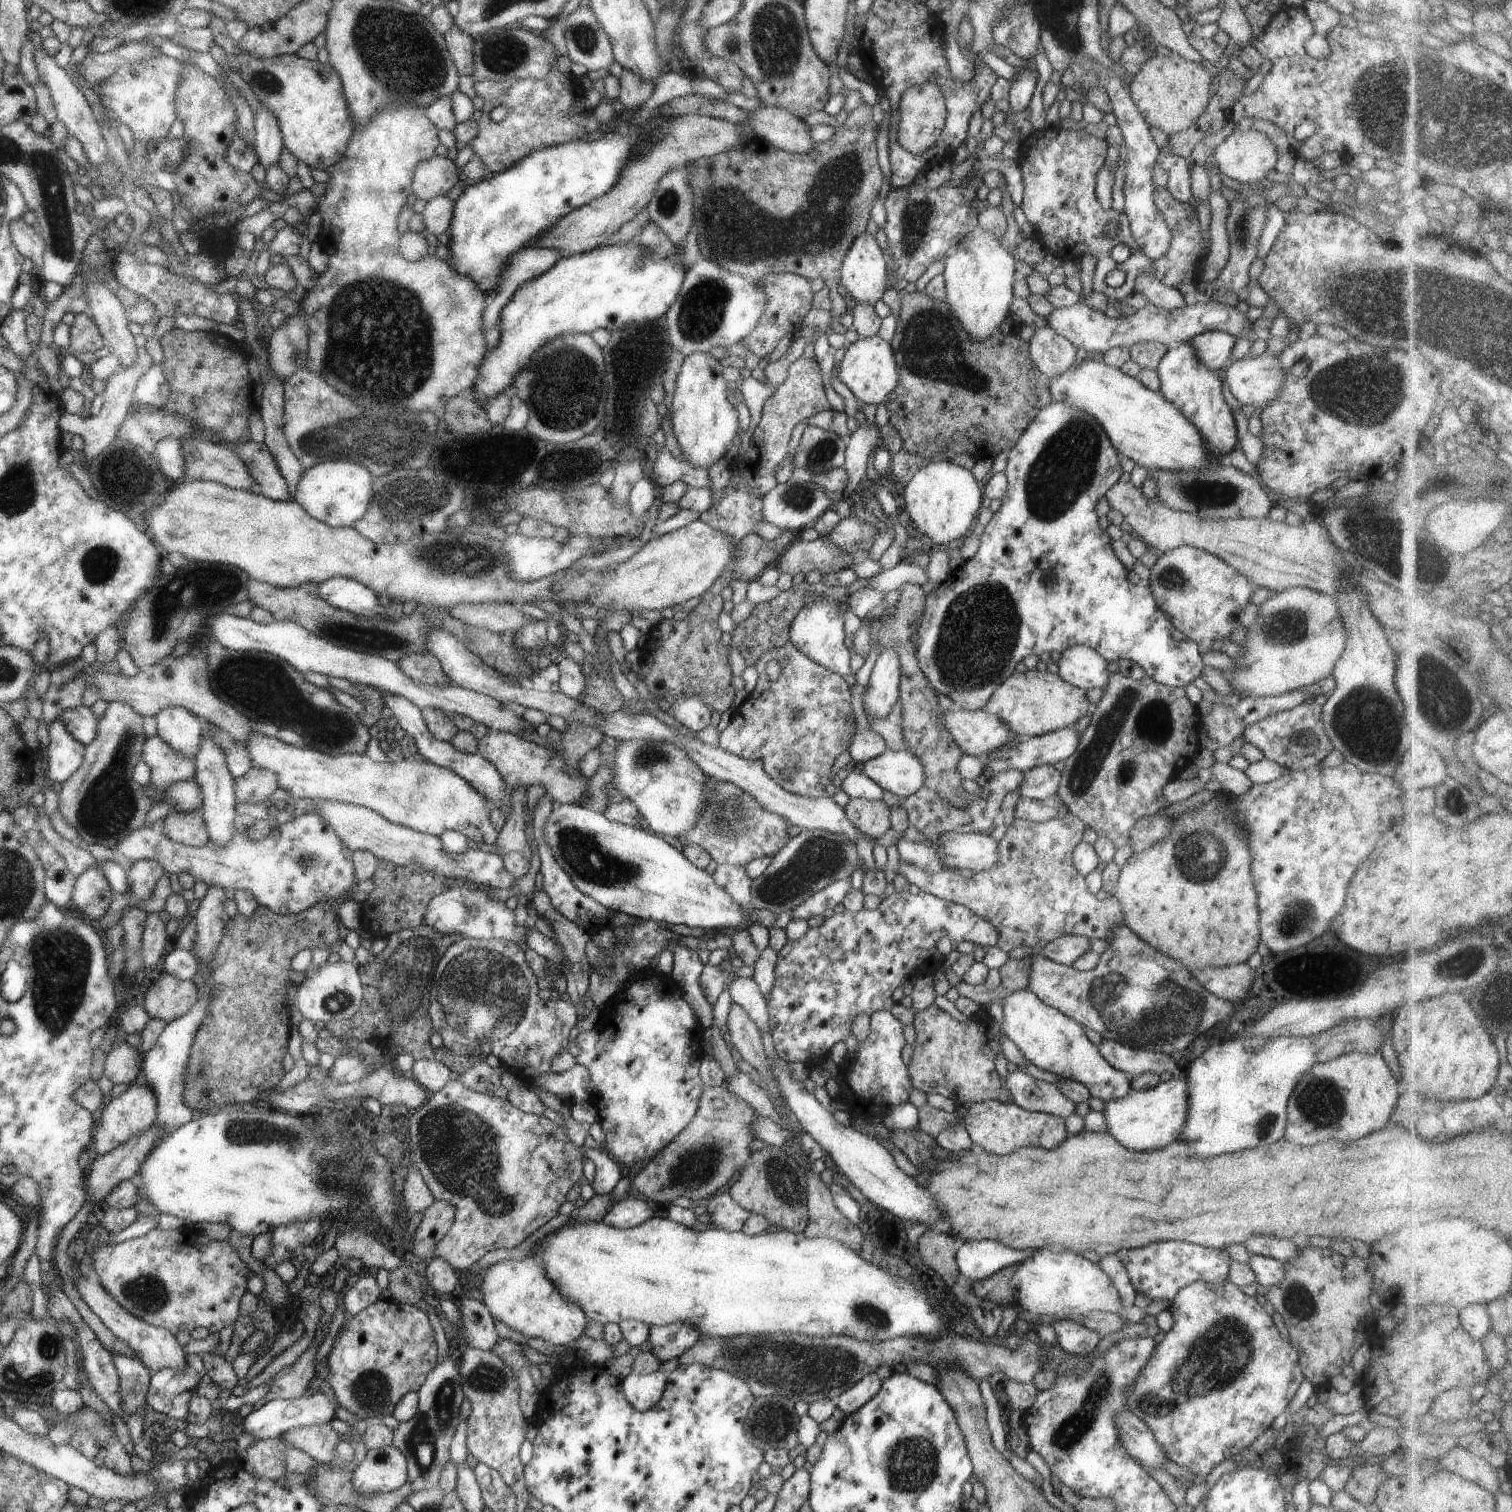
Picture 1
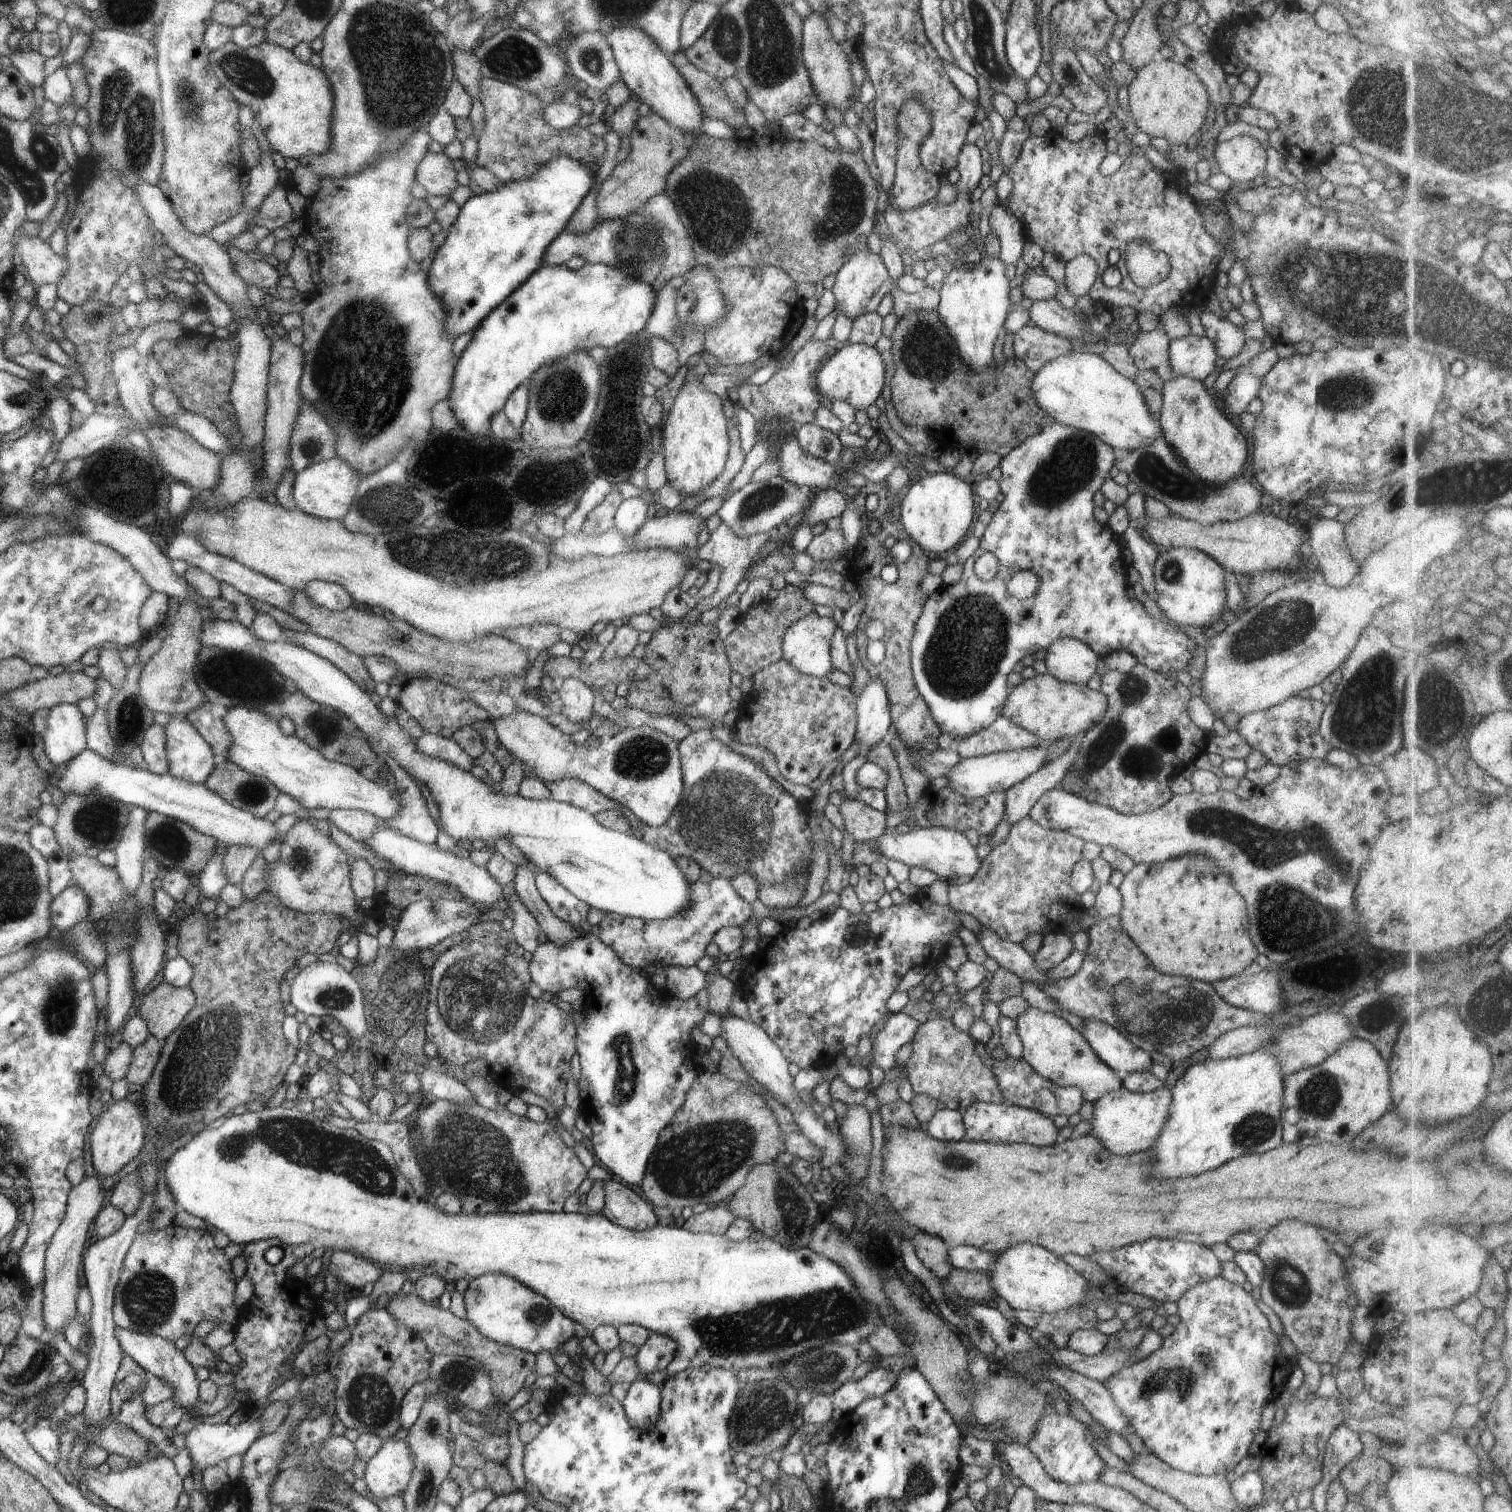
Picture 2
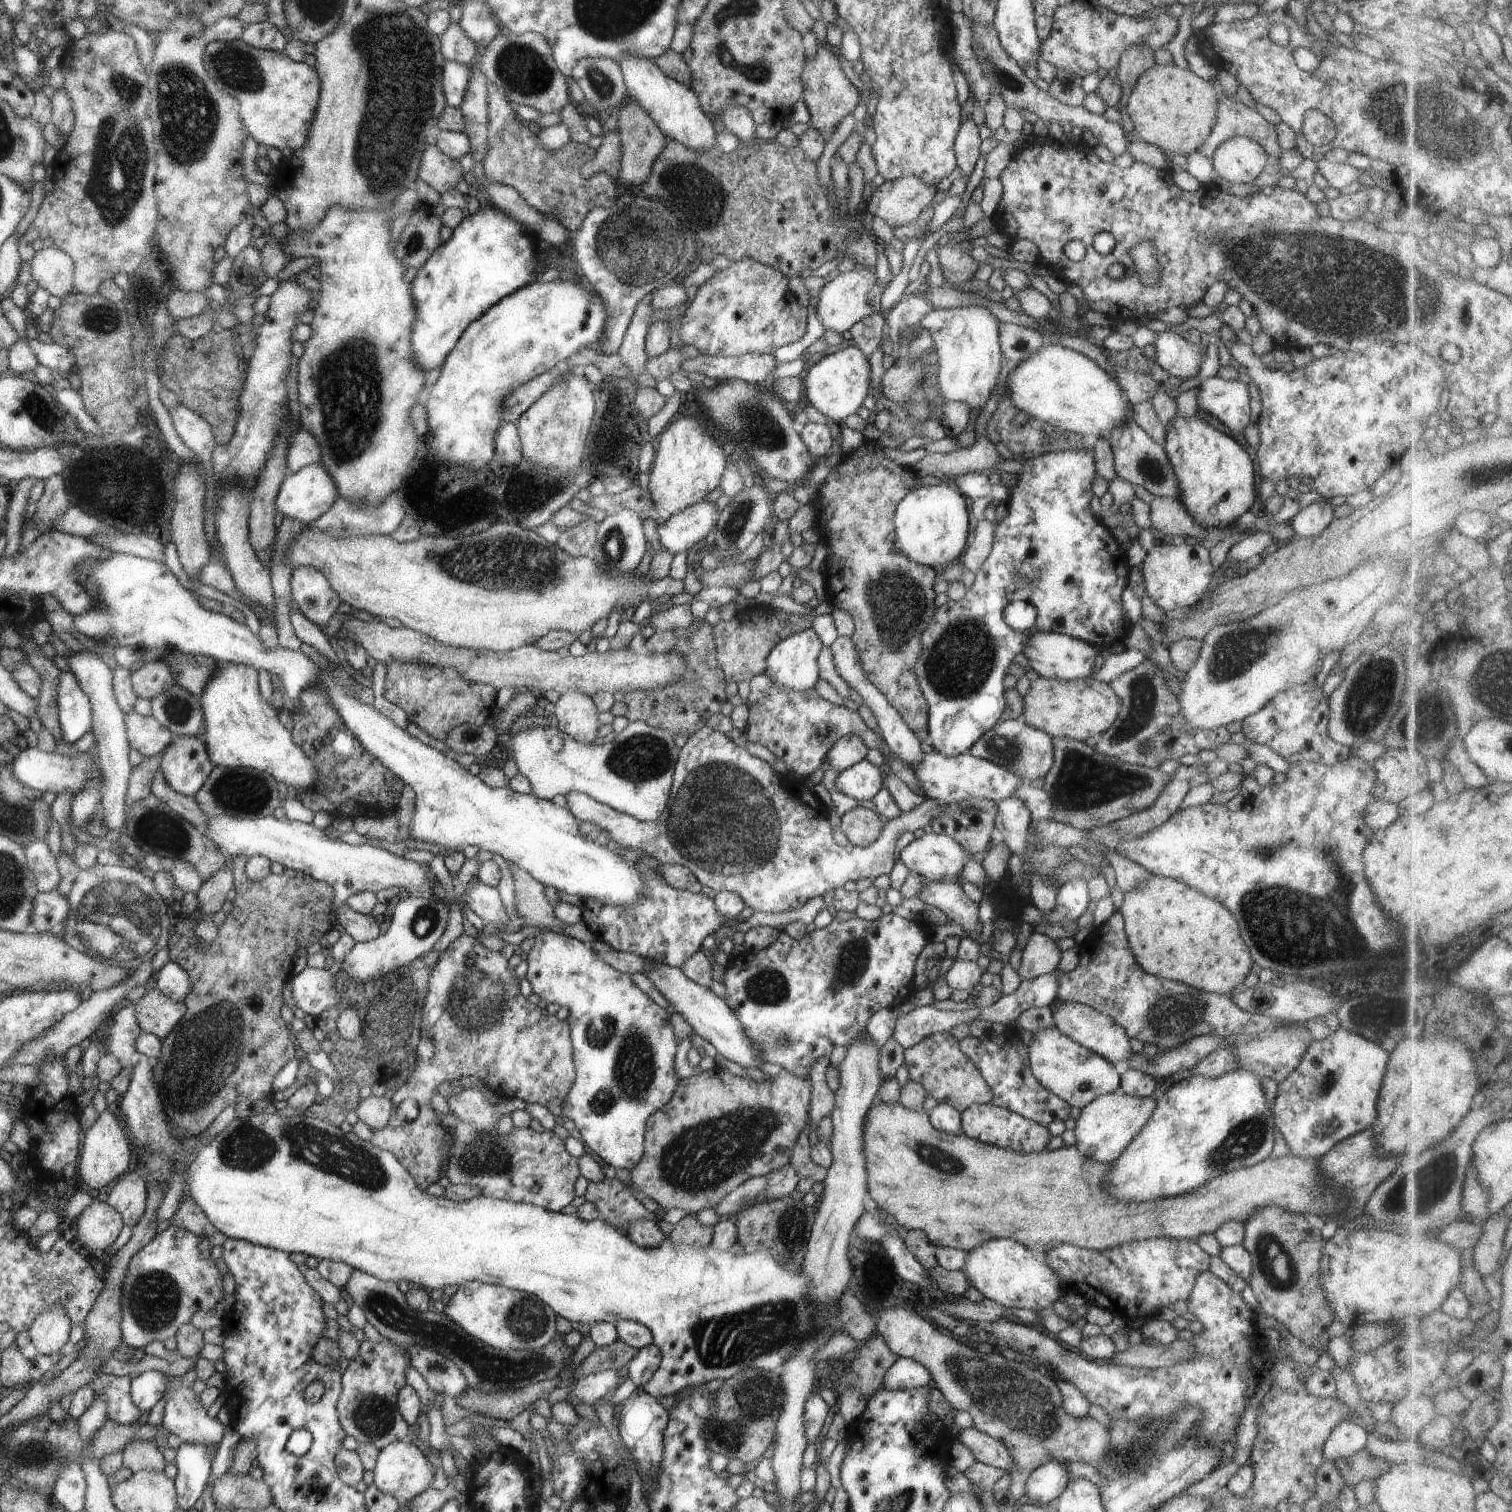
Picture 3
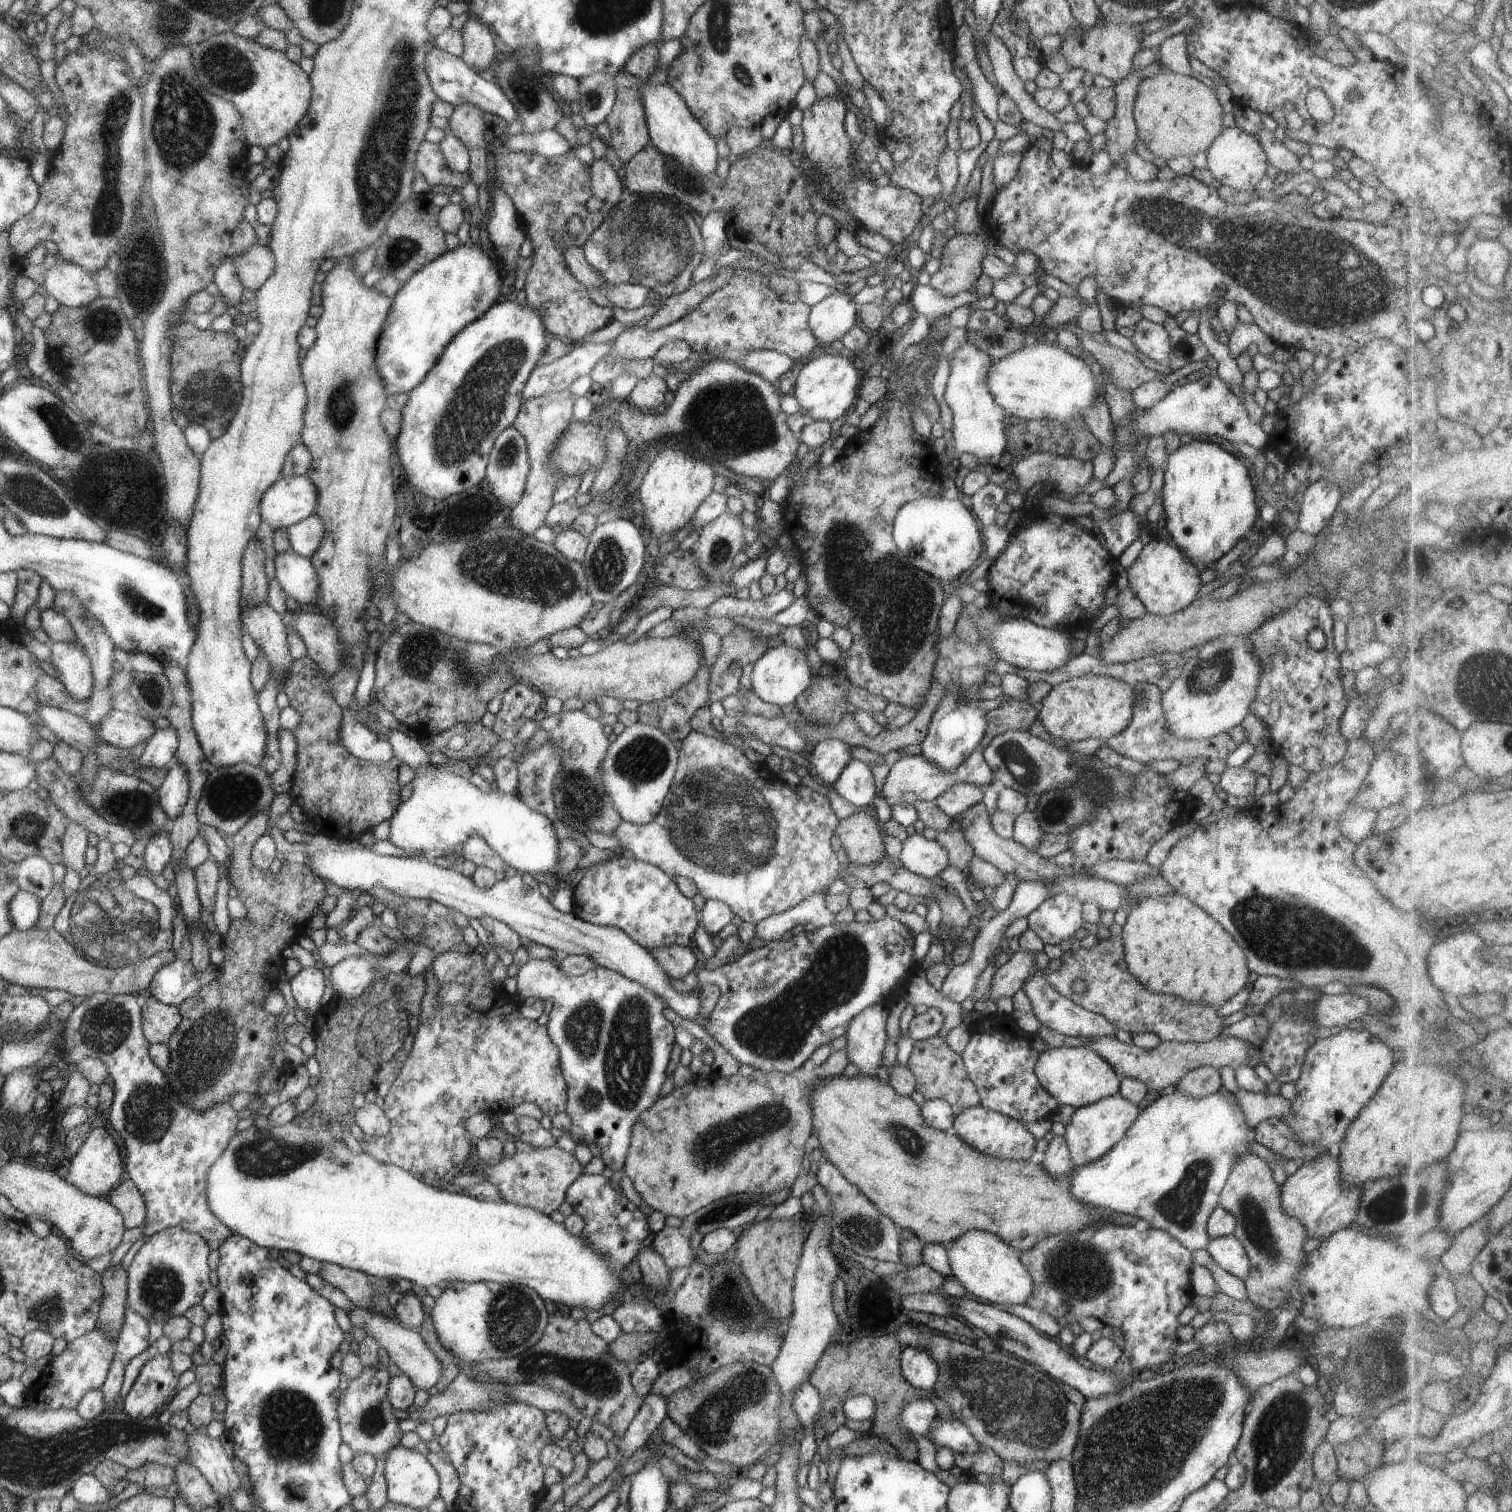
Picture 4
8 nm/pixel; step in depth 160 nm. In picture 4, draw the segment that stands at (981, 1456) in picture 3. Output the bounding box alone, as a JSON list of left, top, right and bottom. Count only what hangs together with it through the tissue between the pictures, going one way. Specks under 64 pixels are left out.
[927,1416,980,1453]

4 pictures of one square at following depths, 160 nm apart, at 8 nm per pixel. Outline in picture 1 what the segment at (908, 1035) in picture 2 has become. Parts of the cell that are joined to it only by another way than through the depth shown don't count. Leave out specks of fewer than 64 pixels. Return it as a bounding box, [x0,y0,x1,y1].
[835,1010,913,1119]

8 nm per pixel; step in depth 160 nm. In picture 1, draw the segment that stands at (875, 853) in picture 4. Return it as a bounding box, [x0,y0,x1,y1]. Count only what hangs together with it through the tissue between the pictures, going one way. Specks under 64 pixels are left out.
[843,799,891,839]

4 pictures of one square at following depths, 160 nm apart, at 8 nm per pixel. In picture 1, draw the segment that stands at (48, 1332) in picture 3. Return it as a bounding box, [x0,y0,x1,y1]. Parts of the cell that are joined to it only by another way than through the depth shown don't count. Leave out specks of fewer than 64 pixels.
[88,1124,161,1204]

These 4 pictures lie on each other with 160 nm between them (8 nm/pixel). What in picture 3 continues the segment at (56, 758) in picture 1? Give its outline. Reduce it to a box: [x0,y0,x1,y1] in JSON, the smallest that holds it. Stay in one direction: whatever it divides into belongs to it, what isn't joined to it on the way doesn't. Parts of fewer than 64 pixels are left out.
[56,669,92,744]

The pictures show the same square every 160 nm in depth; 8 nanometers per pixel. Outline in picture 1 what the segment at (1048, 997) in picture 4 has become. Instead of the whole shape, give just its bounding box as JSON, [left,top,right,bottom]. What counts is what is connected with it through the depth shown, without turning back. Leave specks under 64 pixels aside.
[1098,1039,1178,1076]

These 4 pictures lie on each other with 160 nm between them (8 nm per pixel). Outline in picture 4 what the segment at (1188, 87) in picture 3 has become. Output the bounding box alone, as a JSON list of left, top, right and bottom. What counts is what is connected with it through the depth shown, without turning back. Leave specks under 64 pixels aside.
[1133,70,1224,161]

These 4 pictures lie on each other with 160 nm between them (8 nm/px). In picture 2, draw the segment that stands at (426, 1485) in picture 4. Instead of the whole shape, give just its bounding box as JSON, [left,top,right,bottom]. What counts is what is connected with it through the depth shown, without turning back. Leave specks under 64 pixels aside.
[364,1439,415,1499]

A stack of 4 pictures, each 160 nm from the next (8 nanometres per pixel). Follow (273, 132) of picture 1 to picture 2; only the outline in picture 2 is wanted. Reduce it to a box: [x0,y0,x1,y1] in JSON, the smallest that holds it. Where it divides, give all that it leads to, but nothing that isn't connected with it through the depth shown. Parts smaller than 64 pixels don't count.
[244,153,280,210]

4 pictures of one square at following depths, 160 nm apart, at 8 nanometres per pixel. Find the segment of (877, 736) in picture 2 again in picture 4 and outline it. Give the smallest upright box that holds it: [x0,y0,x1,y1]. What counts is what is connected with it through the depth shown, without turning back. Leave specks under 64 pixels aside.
[808,739,852,785]

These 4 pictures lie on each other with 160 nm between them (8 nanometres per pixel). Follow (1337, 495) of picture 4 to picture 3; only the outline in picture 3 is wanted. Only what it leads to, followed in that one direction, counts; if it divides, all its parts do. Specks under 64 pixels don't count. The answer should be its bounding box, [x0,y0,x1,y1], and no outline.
[1288,499,1335,537]

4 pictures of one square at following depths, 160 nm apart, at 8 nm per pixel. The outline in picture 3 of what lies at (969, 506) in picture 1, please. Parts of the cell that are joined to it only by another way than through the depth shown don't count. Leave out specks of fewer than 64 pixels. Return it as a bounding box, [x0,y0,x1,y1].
[893,484,970,569]

